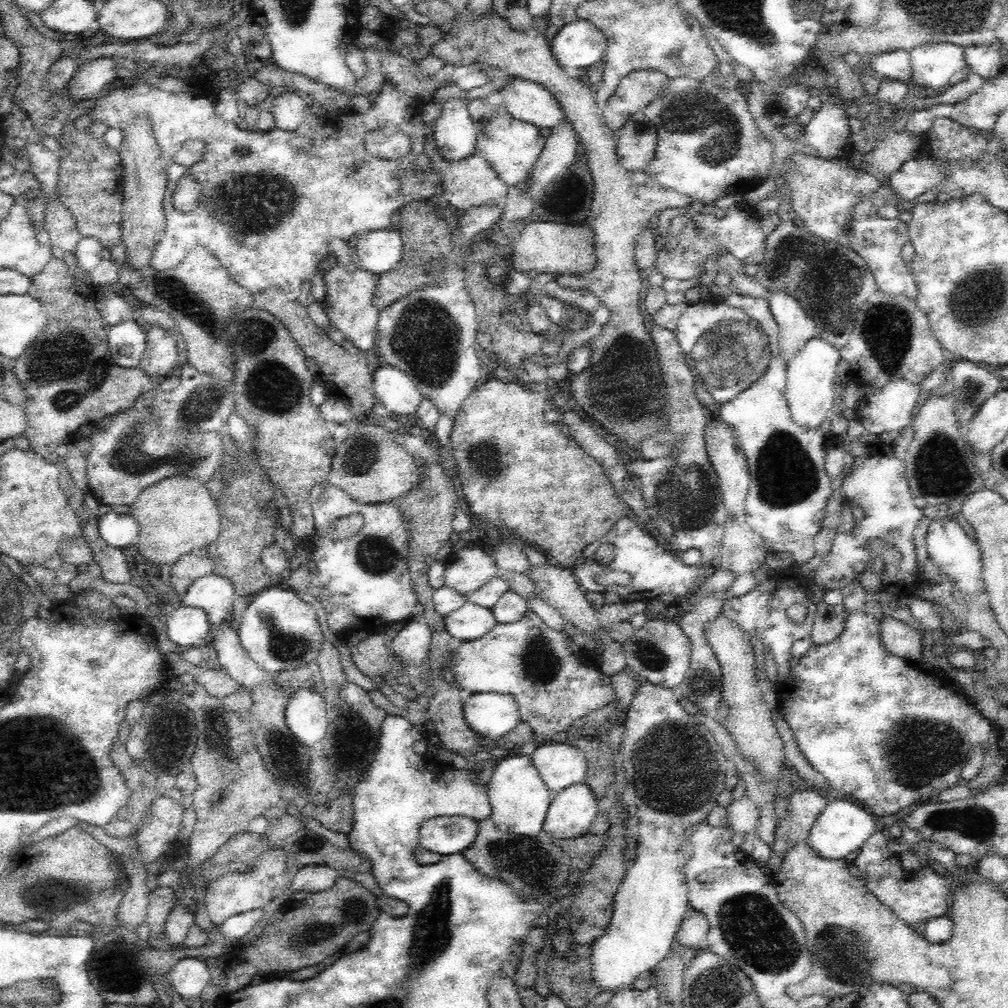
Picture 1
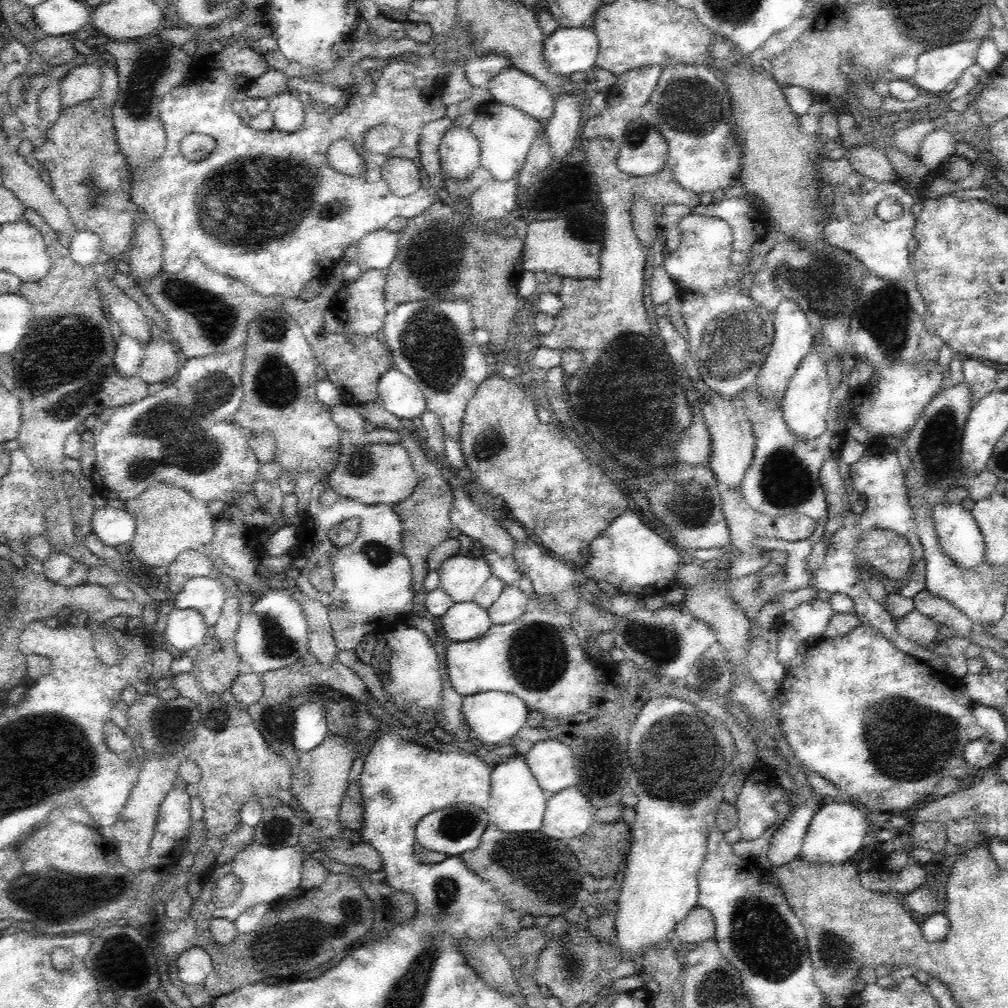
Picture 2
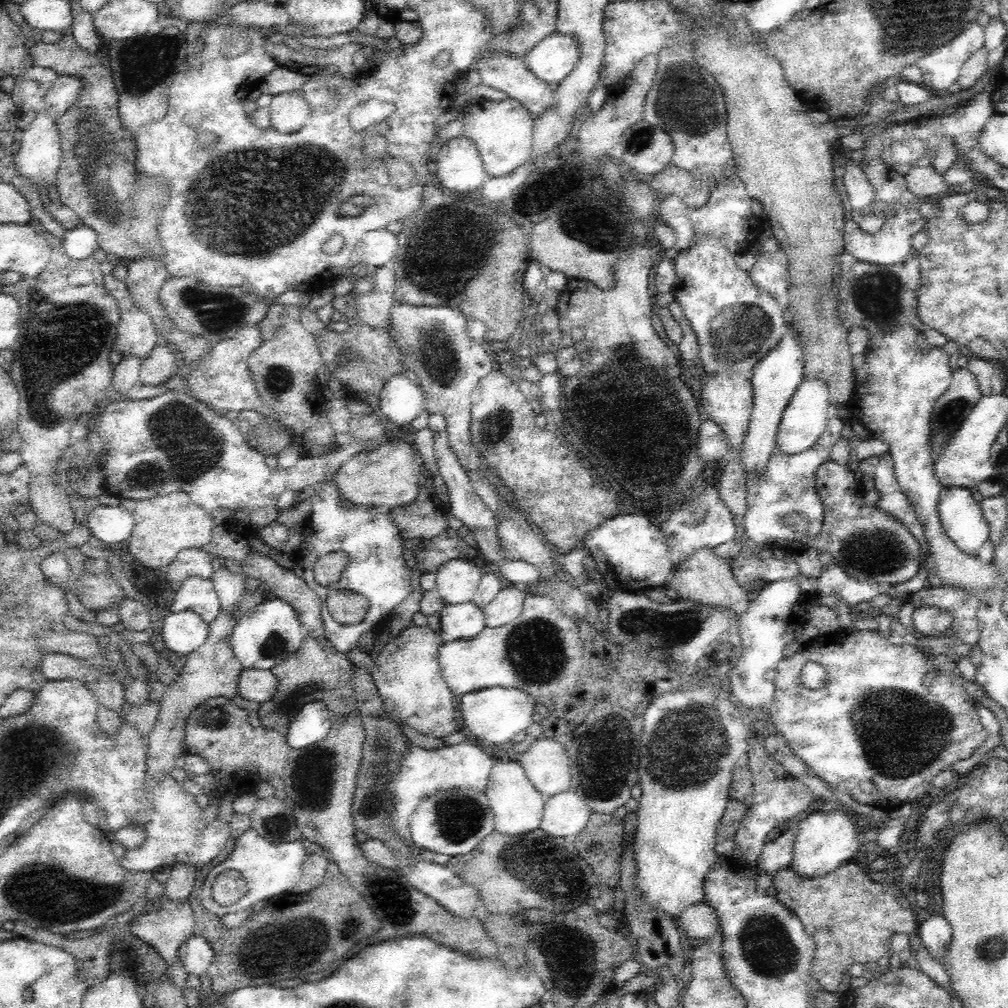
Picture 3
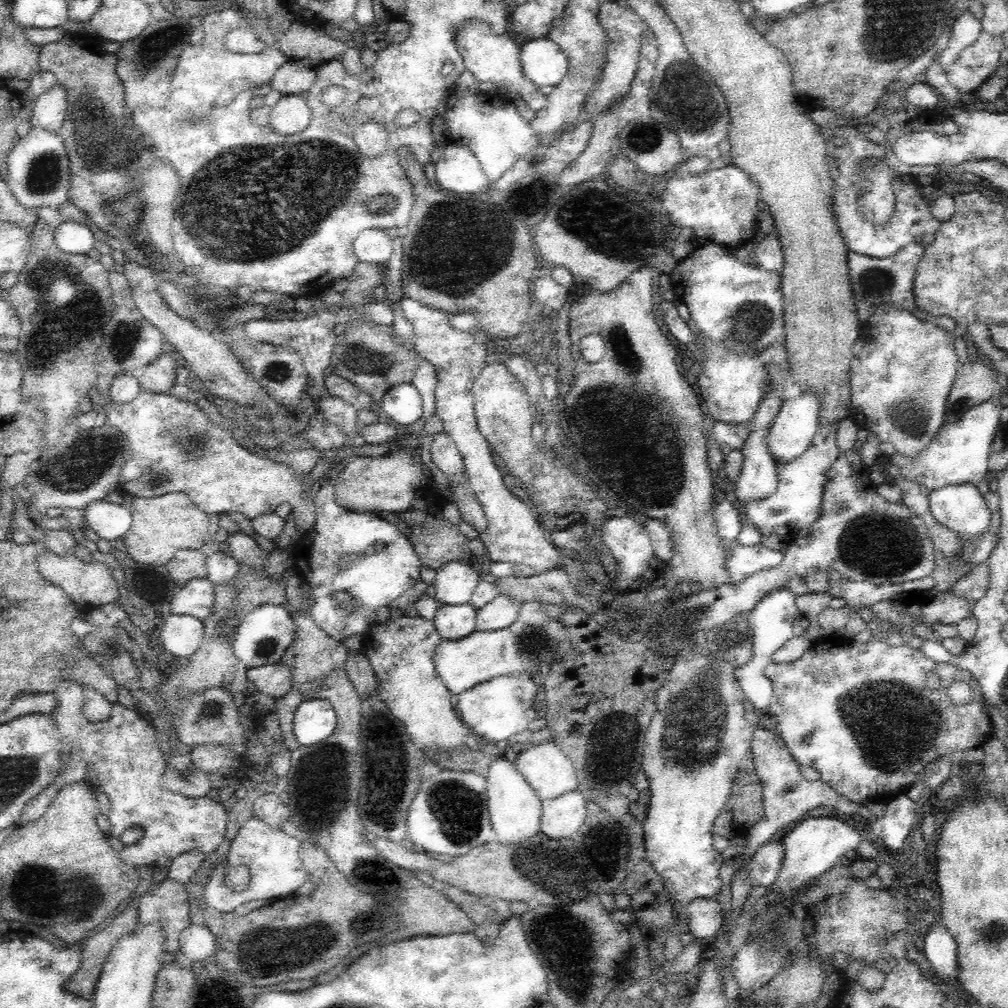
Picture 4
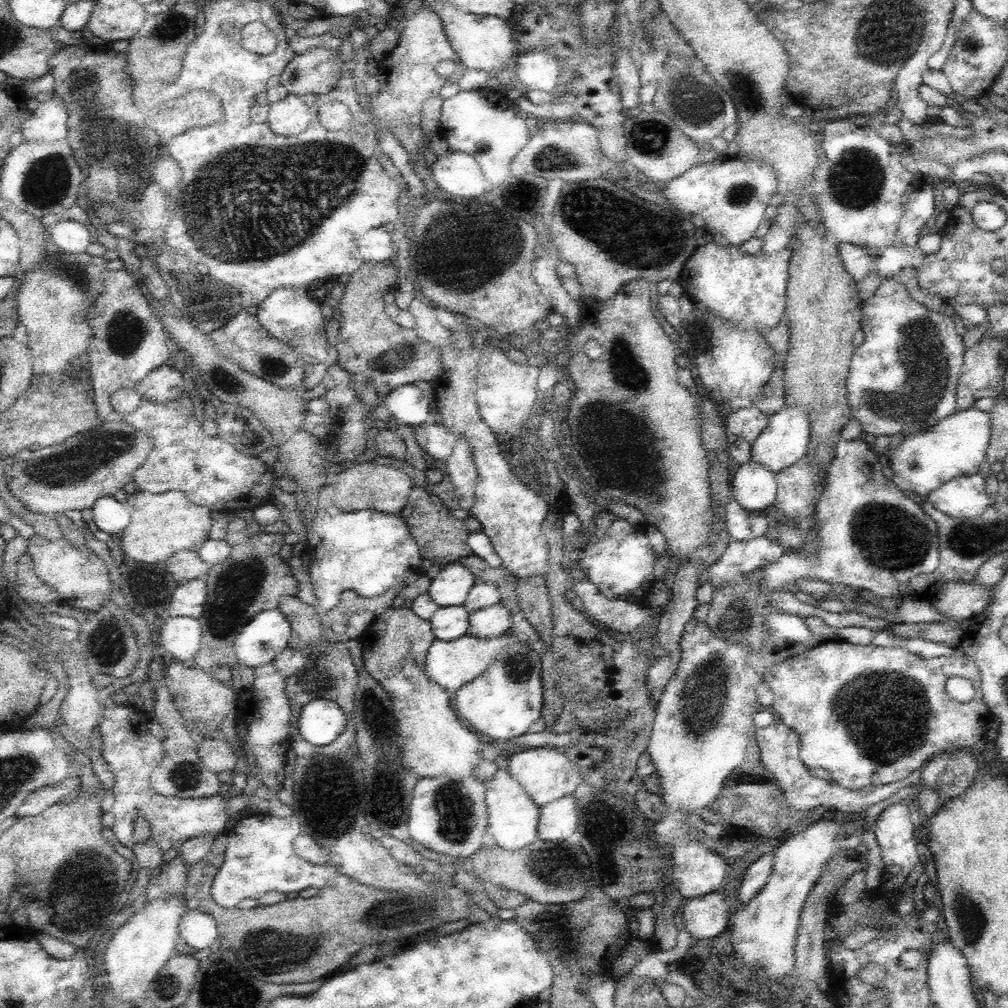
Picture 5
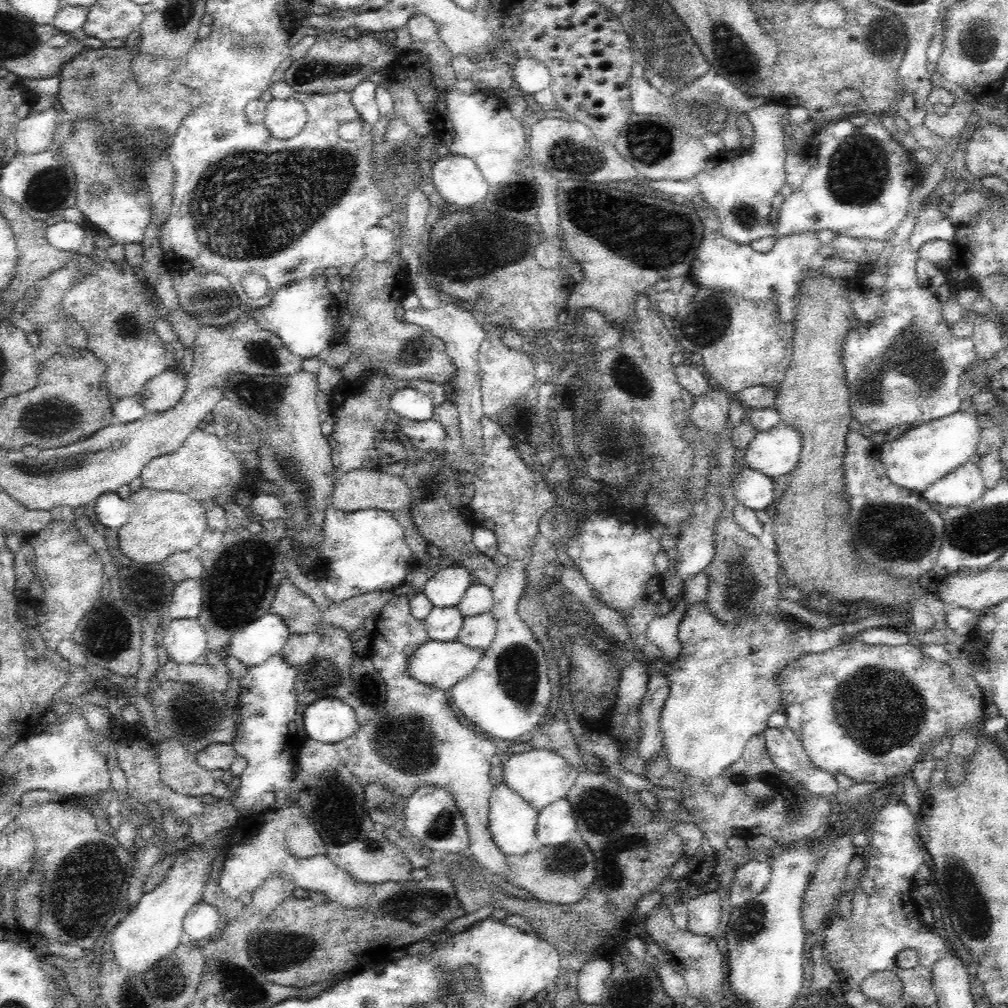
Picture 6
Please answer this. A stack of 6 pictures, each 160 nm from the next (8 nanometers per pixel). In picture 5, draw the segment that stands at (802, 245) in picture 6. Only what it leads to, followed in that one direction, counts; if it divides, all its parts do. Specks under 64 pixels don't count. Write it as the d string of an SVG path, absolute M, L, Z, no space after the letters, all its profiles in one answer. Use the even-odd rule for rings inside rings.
M710 242L696 248L676 279L694 303L704 304L740 328L757 328L766 332L787 318L784 313L791 254L790 246L776 254L760 252L753 255L734 245L721 246Z

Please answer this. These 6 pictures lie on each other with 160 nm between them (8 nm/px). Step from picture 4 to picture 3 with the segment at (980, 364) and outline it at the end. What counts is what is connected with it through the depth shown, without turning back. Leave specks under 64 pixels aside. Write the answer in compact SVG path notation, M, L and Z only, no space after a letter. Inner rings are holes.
M958 367L952 373L948 390L936 400L932 409L929 440L933 458L942 452L948 438L960 428L962 421L983 397L978 381L967 368Z

